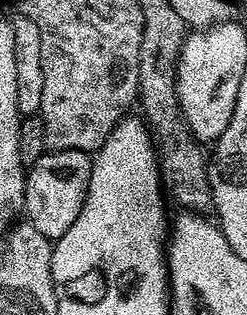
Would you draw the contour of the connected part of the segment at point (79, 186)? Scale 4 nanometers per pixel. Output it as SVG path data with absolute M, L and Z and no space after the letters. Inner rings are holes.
M52 149L42 151L42 154L34 161L34 166L29 166L26 173L26 194L24 195L24 217L32 227L36 227L36 231L40 231L40 235L56 239L60 235L64 235L64 231L68 231L68 227L72 227L72 223L76 223L76 218L80 215L80 211L84 207L84 199L88 191L88 183L92 175L92 167L94 166L91 154L84 151L76 151L75 149Z

